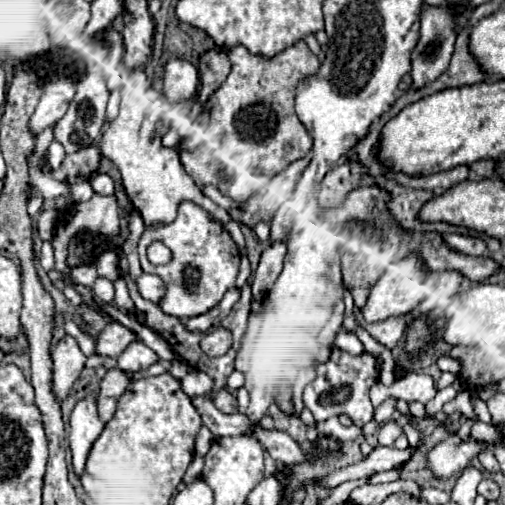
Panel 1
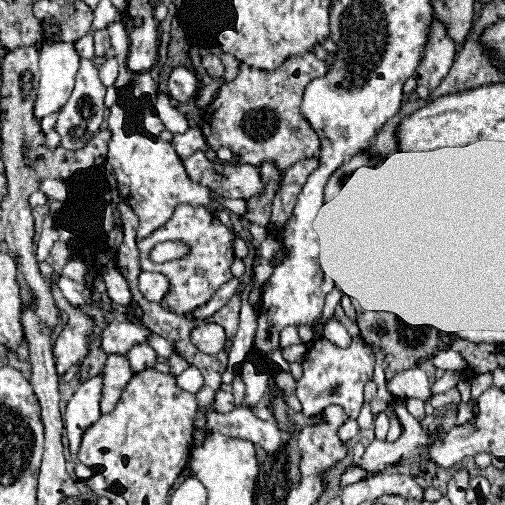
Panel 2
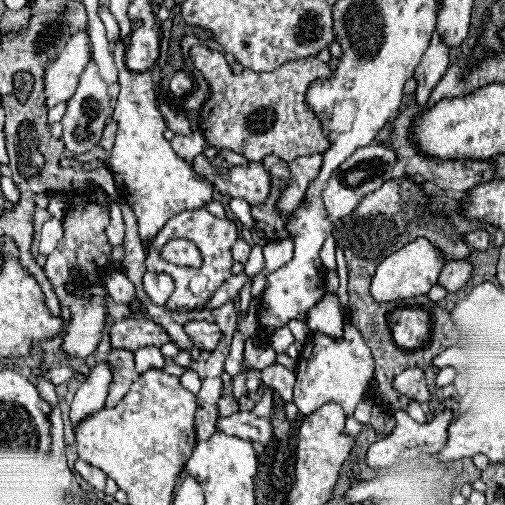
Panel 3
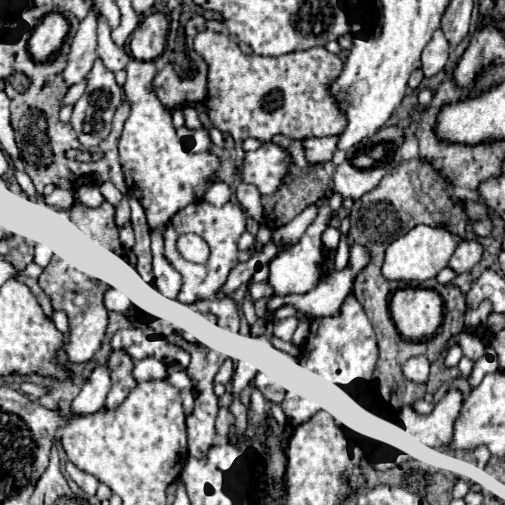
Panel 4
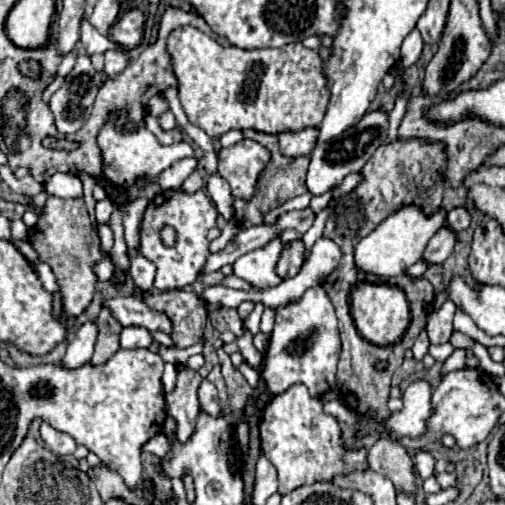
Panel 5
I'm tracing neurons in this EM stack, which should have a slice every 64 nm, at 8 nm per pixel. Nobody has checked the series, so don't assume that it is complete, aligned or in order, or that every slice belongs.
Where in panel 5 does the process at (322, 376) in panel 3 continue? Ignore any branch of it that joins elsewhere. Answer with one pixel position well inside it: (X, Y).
(312, 318)

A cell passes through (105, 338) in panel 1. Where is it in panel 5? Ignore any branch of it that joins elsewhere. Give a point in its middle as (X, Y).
(131, 311)

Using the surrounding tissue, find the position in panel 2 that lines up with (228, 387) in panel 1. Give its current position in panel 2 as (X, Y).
(223, 383)

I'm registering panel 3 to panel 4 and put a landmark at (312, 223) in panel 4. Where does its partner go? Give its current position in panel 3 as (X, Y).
(302, 240)

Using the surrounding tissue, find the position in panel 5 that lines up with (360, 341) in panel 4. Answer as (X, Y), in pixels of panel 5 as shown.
(327, 338)

